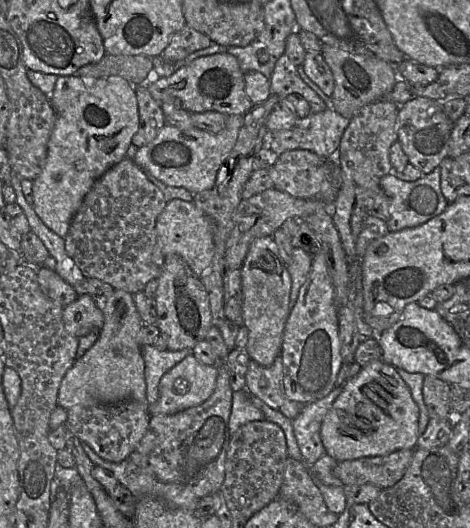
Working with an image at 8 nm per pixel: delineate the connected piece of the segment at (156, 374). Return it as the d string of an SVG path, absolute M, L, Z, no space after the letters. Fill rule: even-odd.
M153 345L140 346L140 353L144 360L144 379L148 404L157 401L162 376L187 355L192 354L192 350L185 348L179 351L159 351Z

